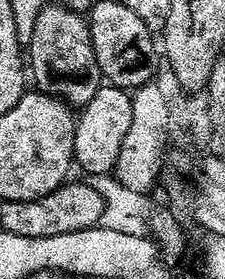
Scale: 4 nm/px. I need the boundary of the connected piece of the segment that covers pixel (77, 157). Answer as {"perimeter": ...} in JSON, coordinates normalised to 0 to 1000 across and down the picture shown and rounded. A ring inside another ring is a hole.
{"perimeter":[[[453,301],[422,344],[404,344],[404,358],[387,358],[387,373],[356,384],[333,423],[342,455],[324,491],[324,577],[338,606],[382,609],[409,631],[502,624],[529,573],[529,530],[564,487],[564,459],[582,459],[587,369],[578,326]]]}

